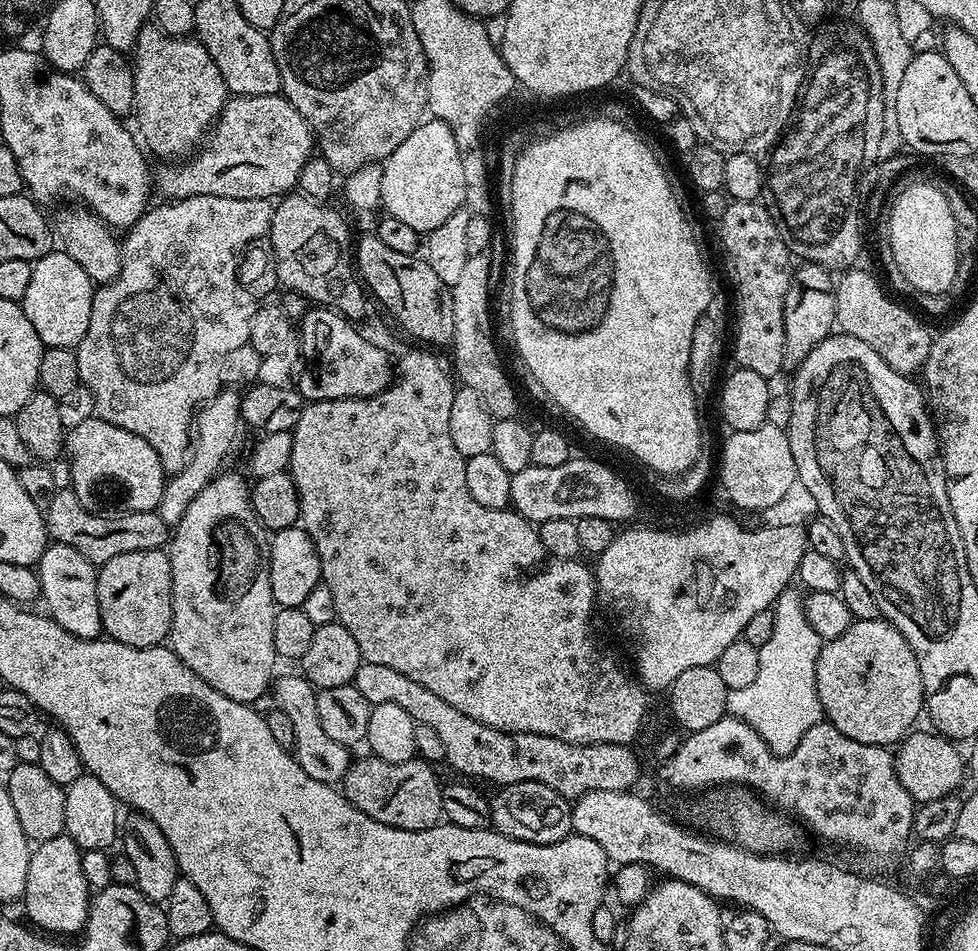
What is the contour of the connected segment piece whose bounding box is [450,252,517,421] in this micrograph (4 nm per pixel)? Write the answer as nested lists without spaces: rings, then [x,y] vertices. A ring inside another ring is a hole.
[[[488,252],[477,256],[469,256],[466,267],[462,270],[458,282],[451,287],[454,304],[454,334],[450,344],[451,350],[456,351],[456,372],[460,375],[459,383],[463,387],[474,390],[482,402],[486,402],[486,410],[490,410],[493,421],[510,420],[517,415],[516,412],[516,388],[500,361],[500,352],[496,349],[496,340],[492,337],[492,308],[488,305],[488,287],[492,284],[492,260]]]

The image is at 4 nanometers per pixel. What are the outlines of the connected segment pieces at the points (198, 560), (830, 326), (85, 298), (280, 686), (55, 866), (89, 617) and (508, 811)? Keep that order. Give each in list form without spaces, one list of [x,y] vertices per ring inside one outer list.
[[[226,470],[215,475],[201,493],[186,506],[186,512],[182,514],[181,520],[176,523],[174,531],[171,533],[167,553],[172,571],[172,630],[170,633],[172,651],[183,664],[190,666],[190,670],[194,670],[194,674],[198,674],[198,678],[202,678],[202,682],[214,686],[214,690],[218,690],[218,694],[226,694],[226,698],[230,698],[234,702],[255,705],[256,699],[263,692],[265,695],[269,691],[274,680],[272,667],[278,664],[278,657],[274,650],[274,618],[278,605],[270,590],[270,532],[256,516],[249,481],[244,481],[236,472],[226,472]]]
[[[801,263],[793,271],[792,281],[786,290],[784,349],[782,350],[784,368],[788,370],[799,368],[800,363],[806,358],[806,354],[810,354],[810,350],[814,350],[828,336],[833,335],[836,327],[836,297],[833,277],[821,264]]]
[[[63,250],[50,251],[33,263],[30,287],[26,289],[22,307],[45,348],[75,348],[82,342],[86,326],[90,326],[93,291],[94,285],[86,270]]]
[[[302,674],[296,676],[275,677],[270,688],[270,697],[274,703],[275,711],[286,714],[294,726],[294,755],[298,766],[323,784],[339,785],[348,773],[350,763],[349,749],[345,745],[334,742],[326,730],[322,730],[322,722],[318,722],[318,706],[316,705],[317,689],[313,688],[310,681]]]
[[[68,835],[50,838],[50,842],[42,842],[32,848],[30,870],[26,870],[26,890],[22,905],[24,904],[29,918],[33,920],[31,923],[37,929],[48,934],[79,933],[83,929],[88,917],[90,889],[86,874],[82,874],[80,853],[81,848]]]
[[[55,542],[49,543],[38,565],[40,595],[48,603],[47,615],[62,630],[83,640],[95,640],[102,632],[102,618],[98,610],[97,565],[78,554],[74,546]]]
[[[523,780],[505,784],[497,792],[500,793],[496,797],[493,795],[490,800],[490,824],[503,836],[531,844],[557,844],[572,832],[572,804],[562,794],[558,794],[558,790],[550,790],[550,786],[546,786],[542,782]]]

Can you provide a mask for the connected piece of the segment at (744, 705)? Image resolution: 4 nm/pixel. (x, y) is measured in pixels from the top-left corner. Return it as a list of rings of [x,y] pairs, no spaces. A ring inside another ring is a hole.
[[[785,590],[776,599],[774,634],[770,634],[770,642],[766,642],[766,646],[759,648],[758,674],[754,682],[750,682],[750,686],[742,686],[742,690],[731,690],[728,694],[727,715],[747,722],[776,756],[785,756],[794,751],[798,742],[802,742],[802,734],[806,734],[810,726],[821,723],[822,720],[820,699],[816,693],[816,663],[822,641],[814,626],[810,626],[810,622],[804,617],[801,593],[792,591]]]

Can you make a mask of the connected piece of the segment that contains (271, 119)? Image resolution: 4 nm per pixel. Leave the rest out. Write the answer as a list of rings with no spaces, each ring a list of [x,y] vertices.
[[[283,94],[232,96],[198,151],[186,162],[168,162],[165,168],[155,169],[154,184],[164,198],[173,201],[187,196],[271,201],[272,196],[283,197],[299,185],[302,166],[313,154],[312,129]]]

